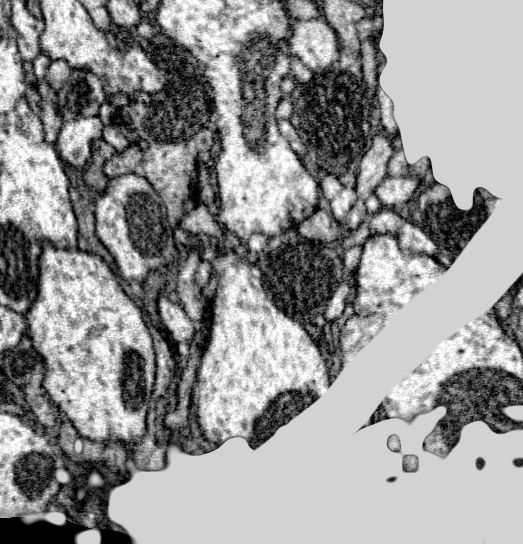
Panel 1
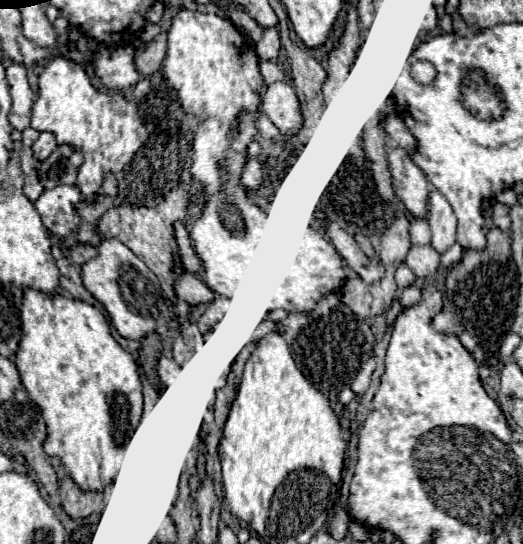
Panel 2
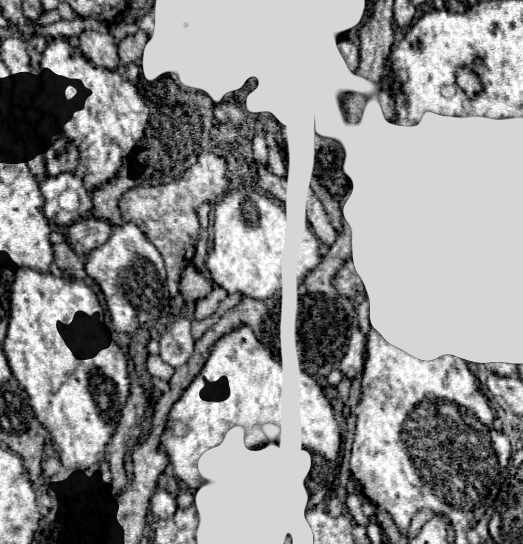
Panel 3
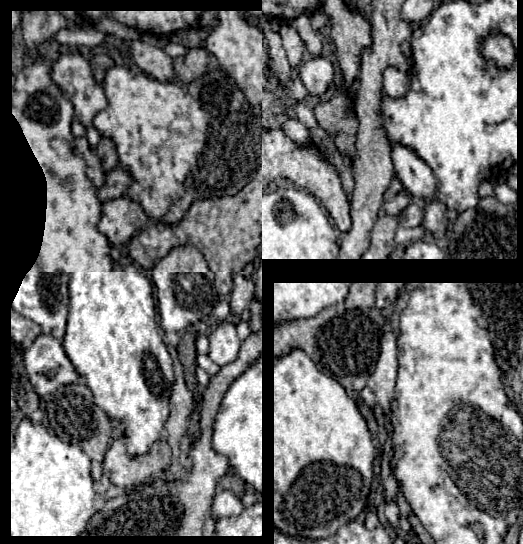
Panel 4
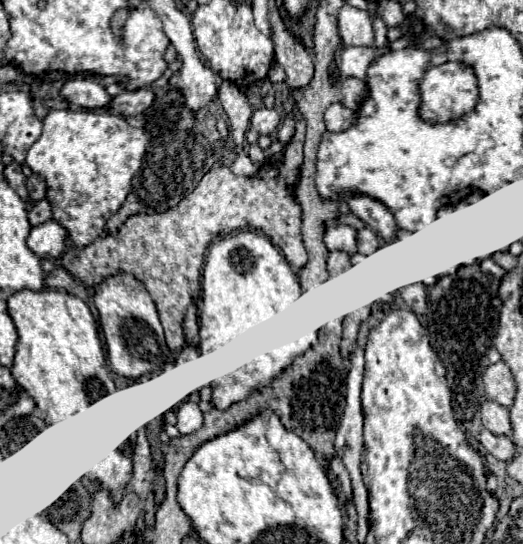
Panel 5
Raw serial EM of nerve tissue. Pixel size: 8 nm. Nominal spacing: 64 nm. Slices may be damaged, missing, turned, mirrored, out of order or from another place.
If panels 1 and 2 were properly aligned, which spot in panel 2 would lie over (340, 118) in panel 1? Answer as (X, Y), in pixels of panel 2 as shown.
(355, 191)

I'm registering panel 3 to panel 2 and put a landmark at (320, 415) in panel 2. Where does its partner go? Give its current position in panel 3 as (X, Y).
(310, 393)

